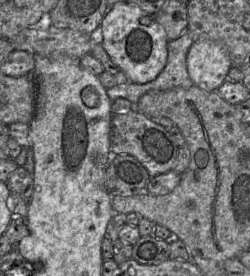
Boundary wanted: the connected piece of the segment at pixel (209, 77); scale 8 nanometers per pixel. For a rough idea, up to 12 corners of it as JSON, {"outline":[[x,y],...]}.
{"outline":[[194,41],[187,70],[194,85],[217,89],[232,67],[218,42]]}

